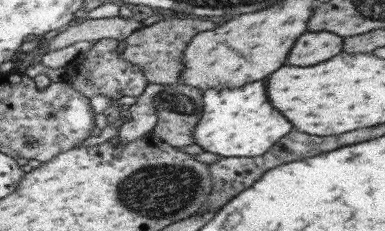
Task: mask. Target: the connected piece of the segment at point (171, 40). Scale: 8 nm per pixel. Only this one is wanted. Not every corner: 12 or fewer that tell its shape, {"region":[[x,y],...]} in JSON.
{"region":[[165,17],[132,32],[121,57],[150,84],[179,80],[181,56],[216,24]]}

